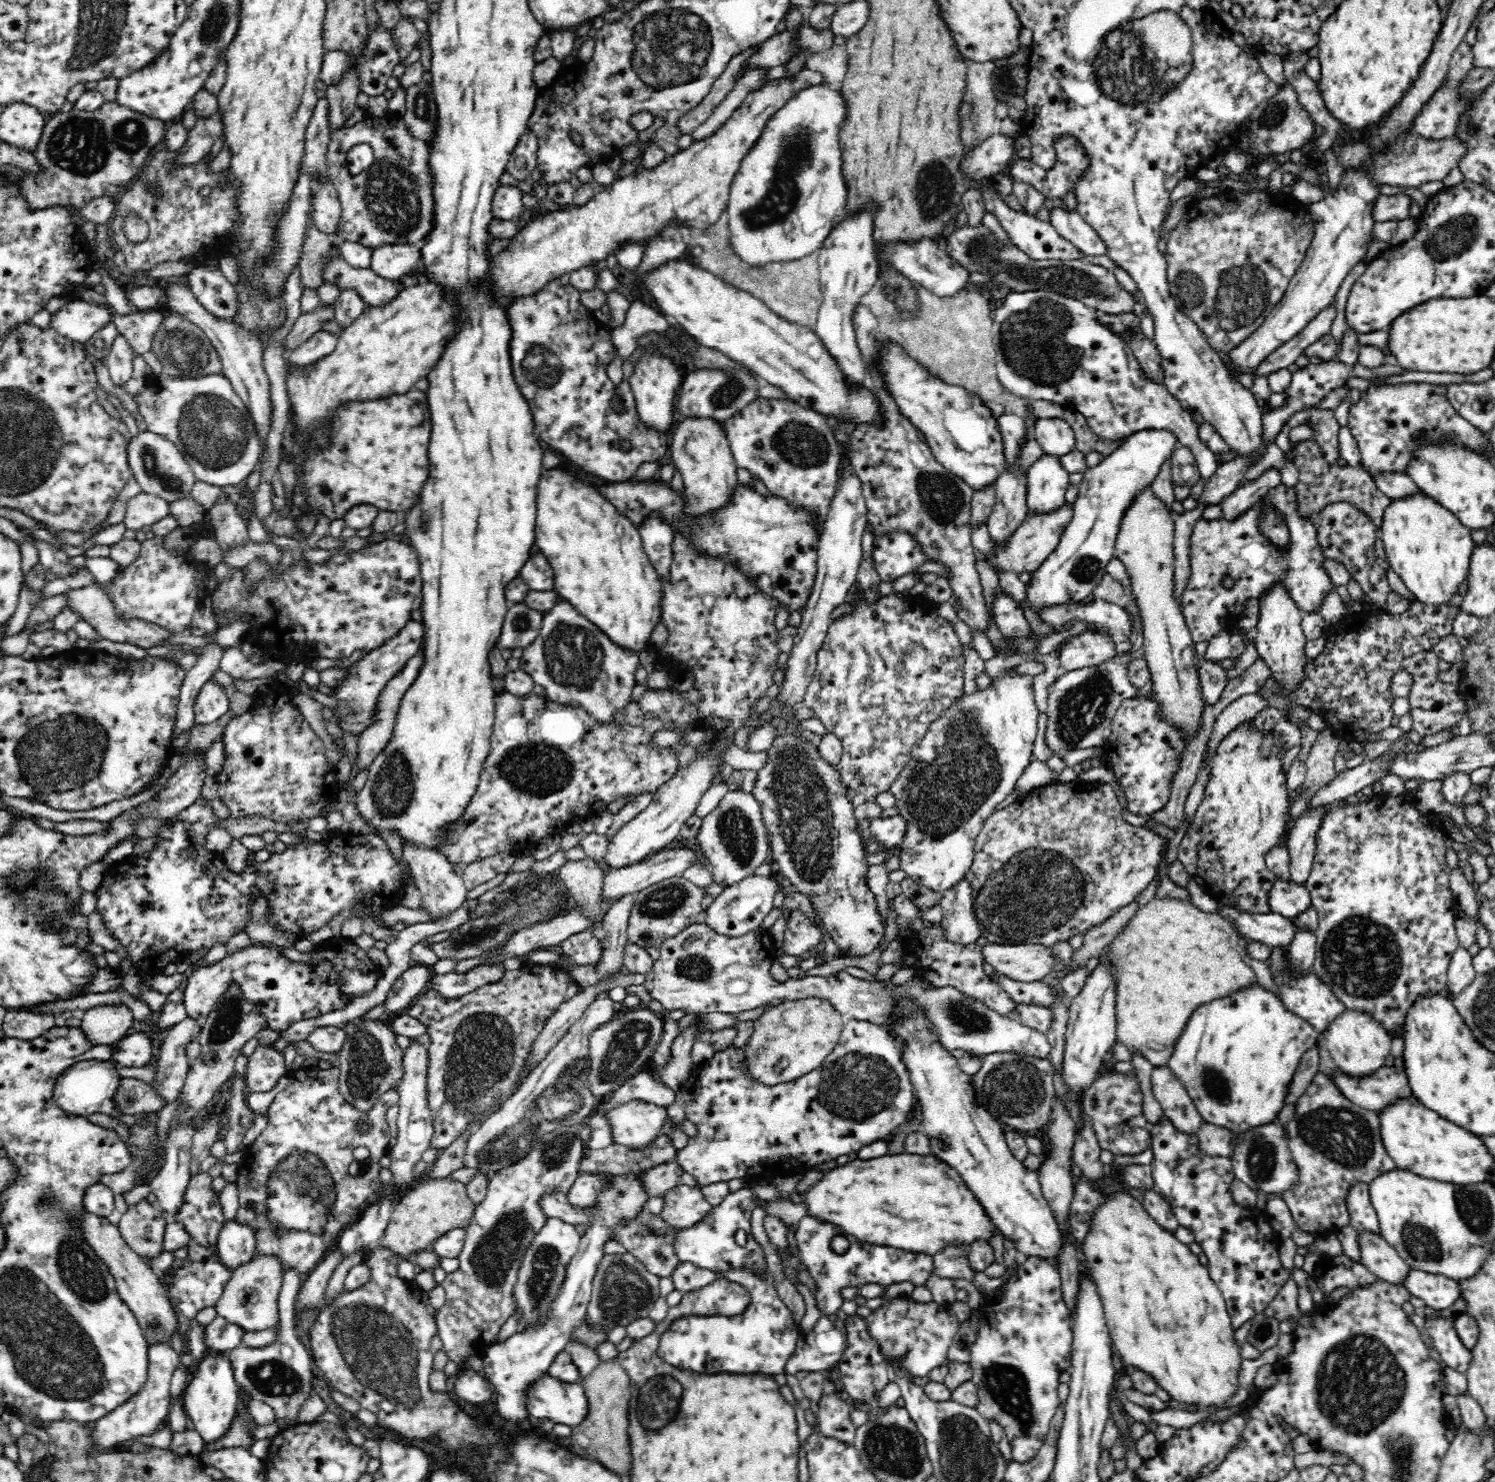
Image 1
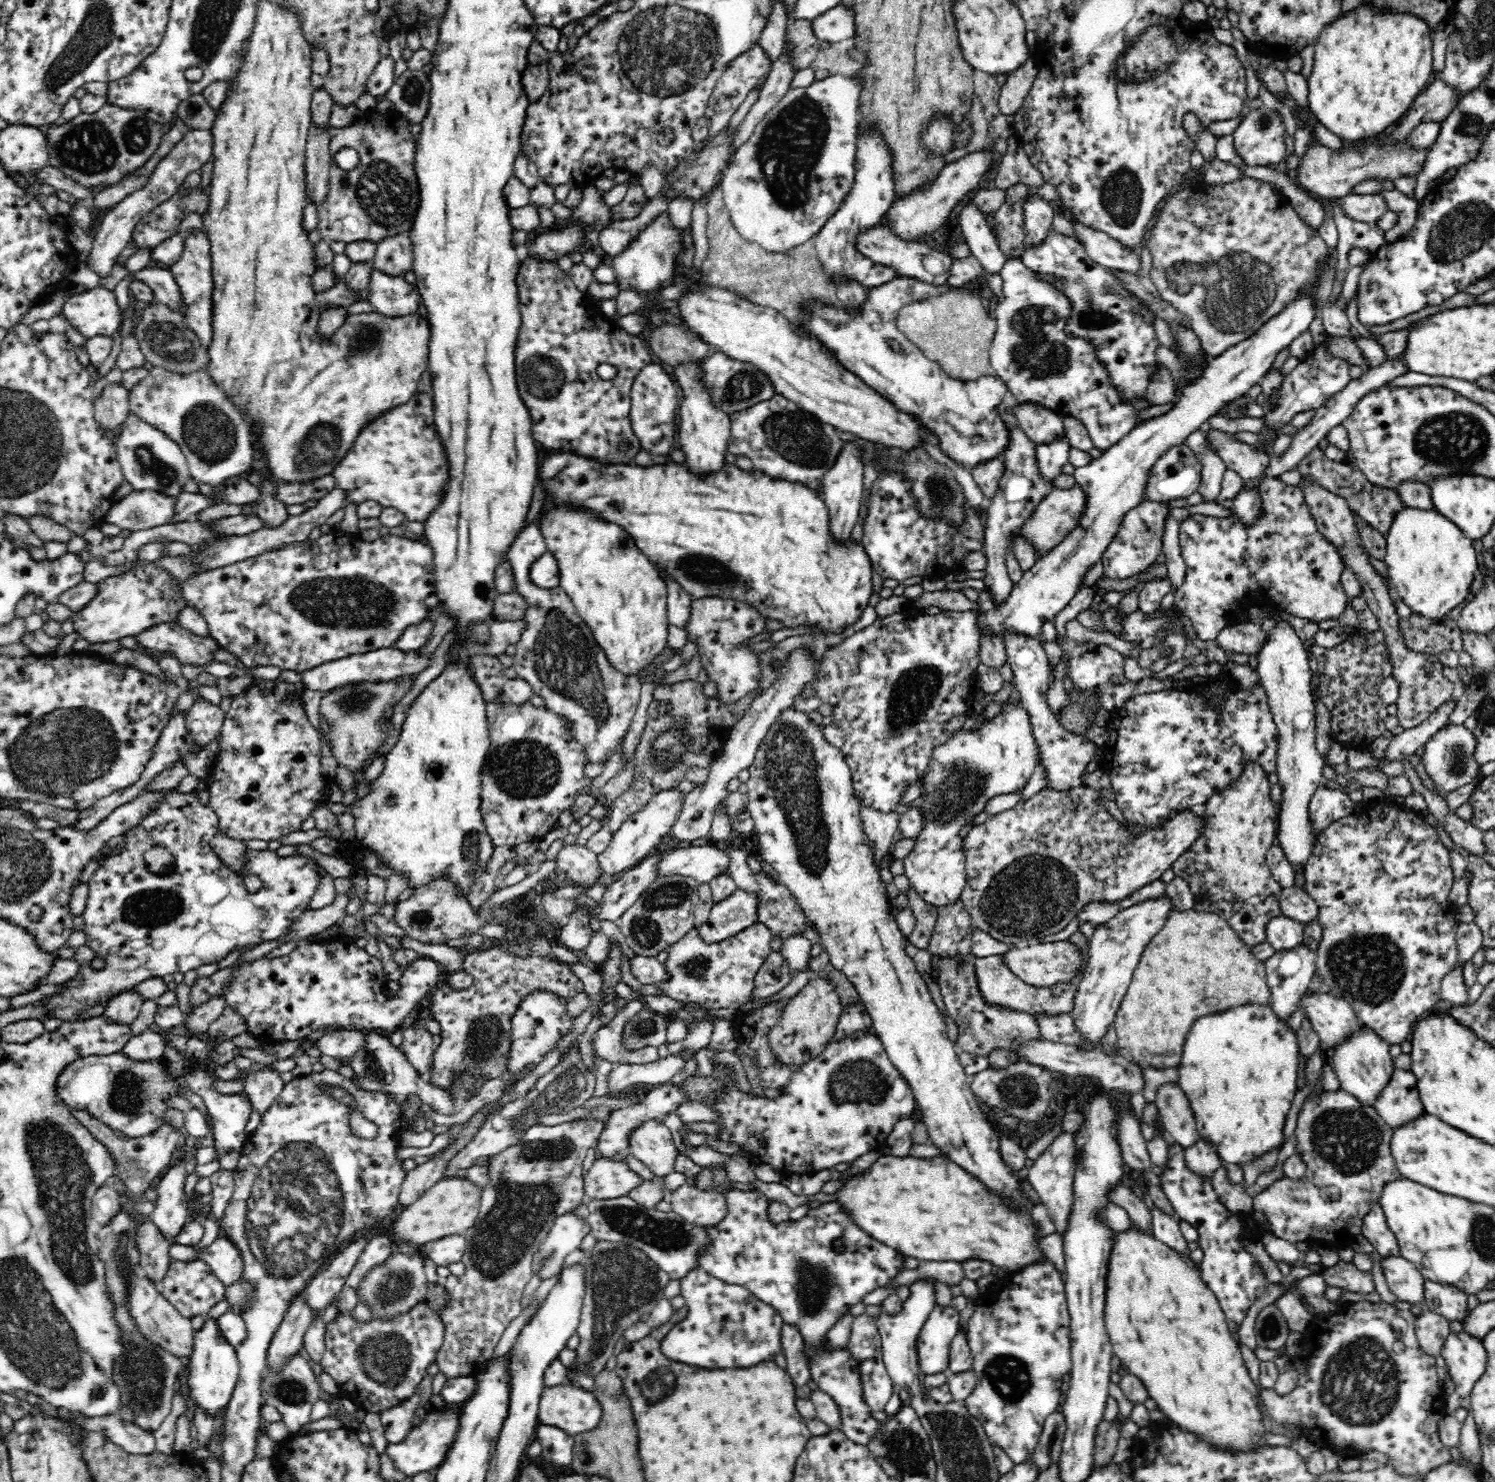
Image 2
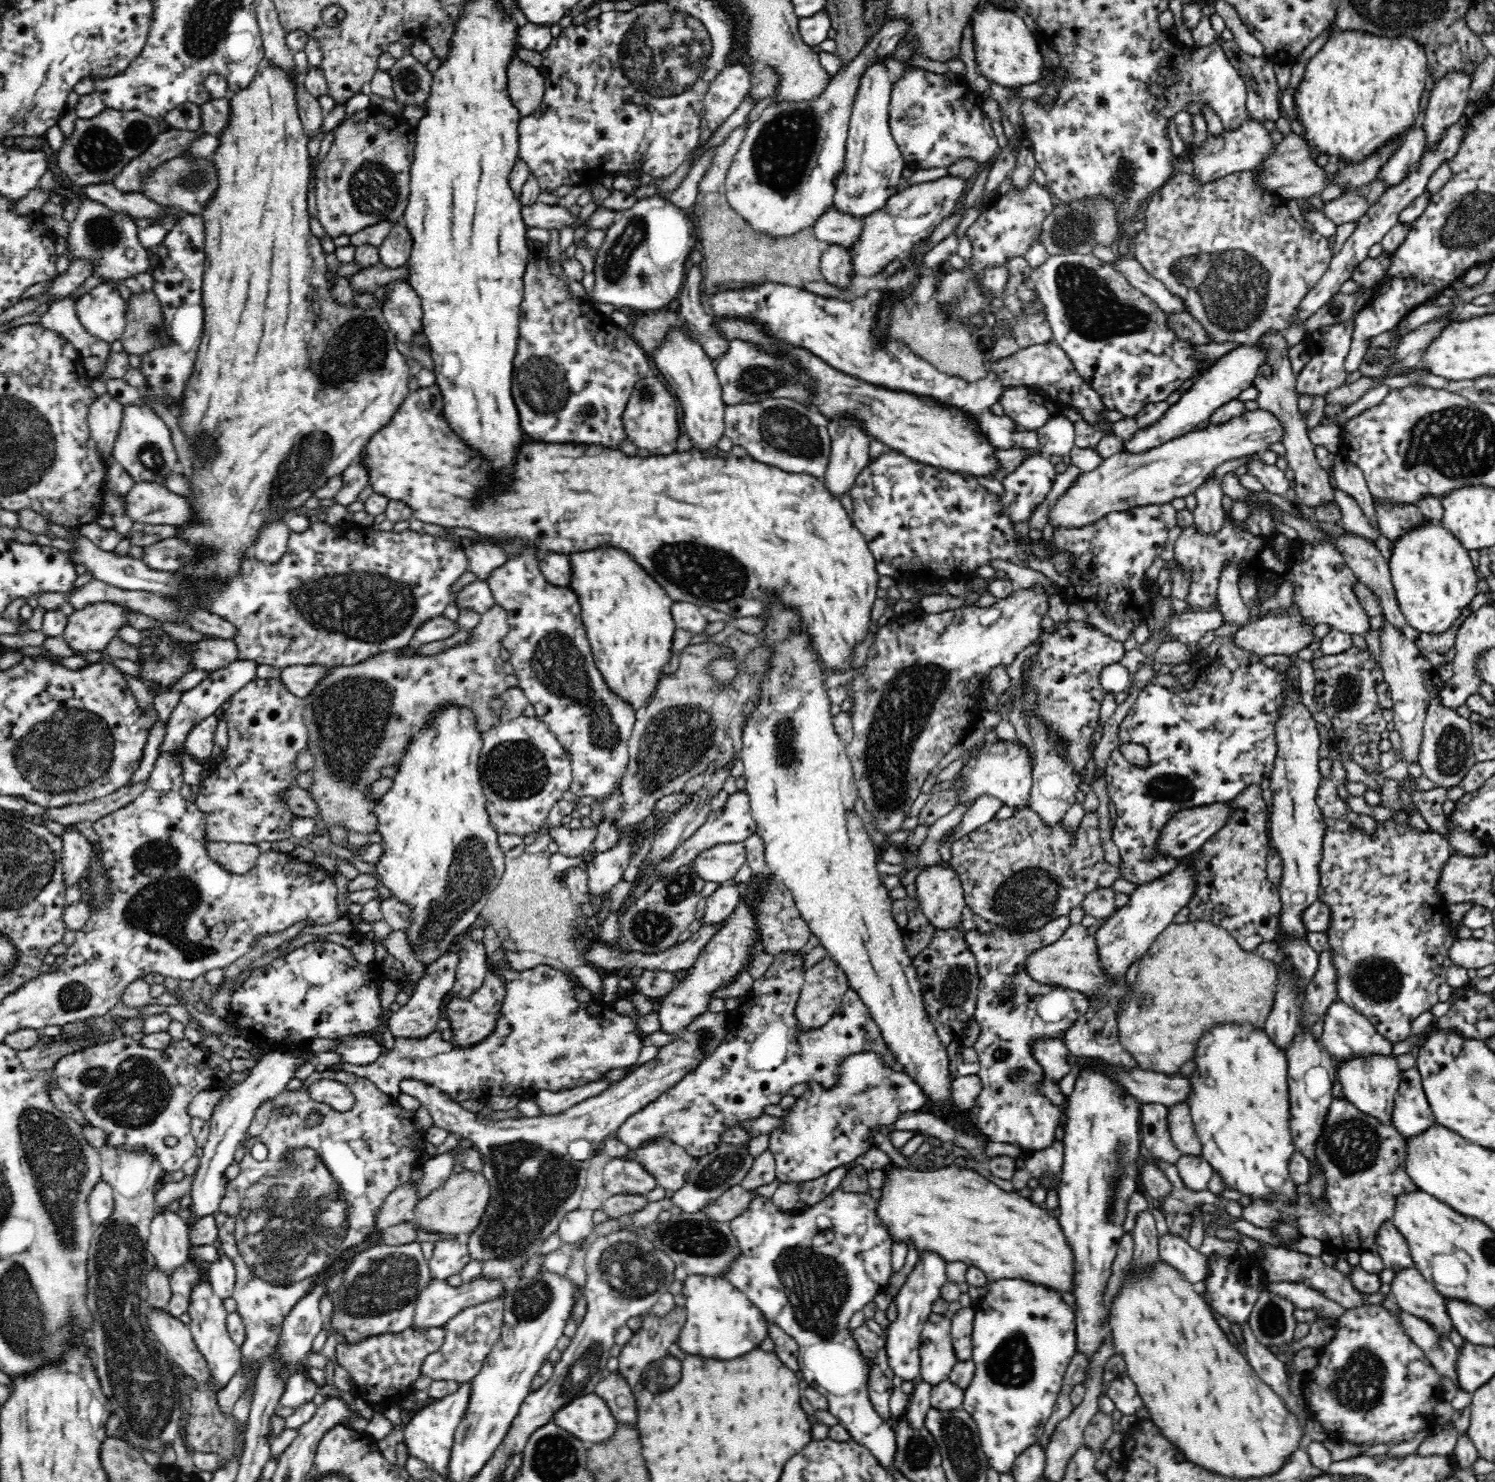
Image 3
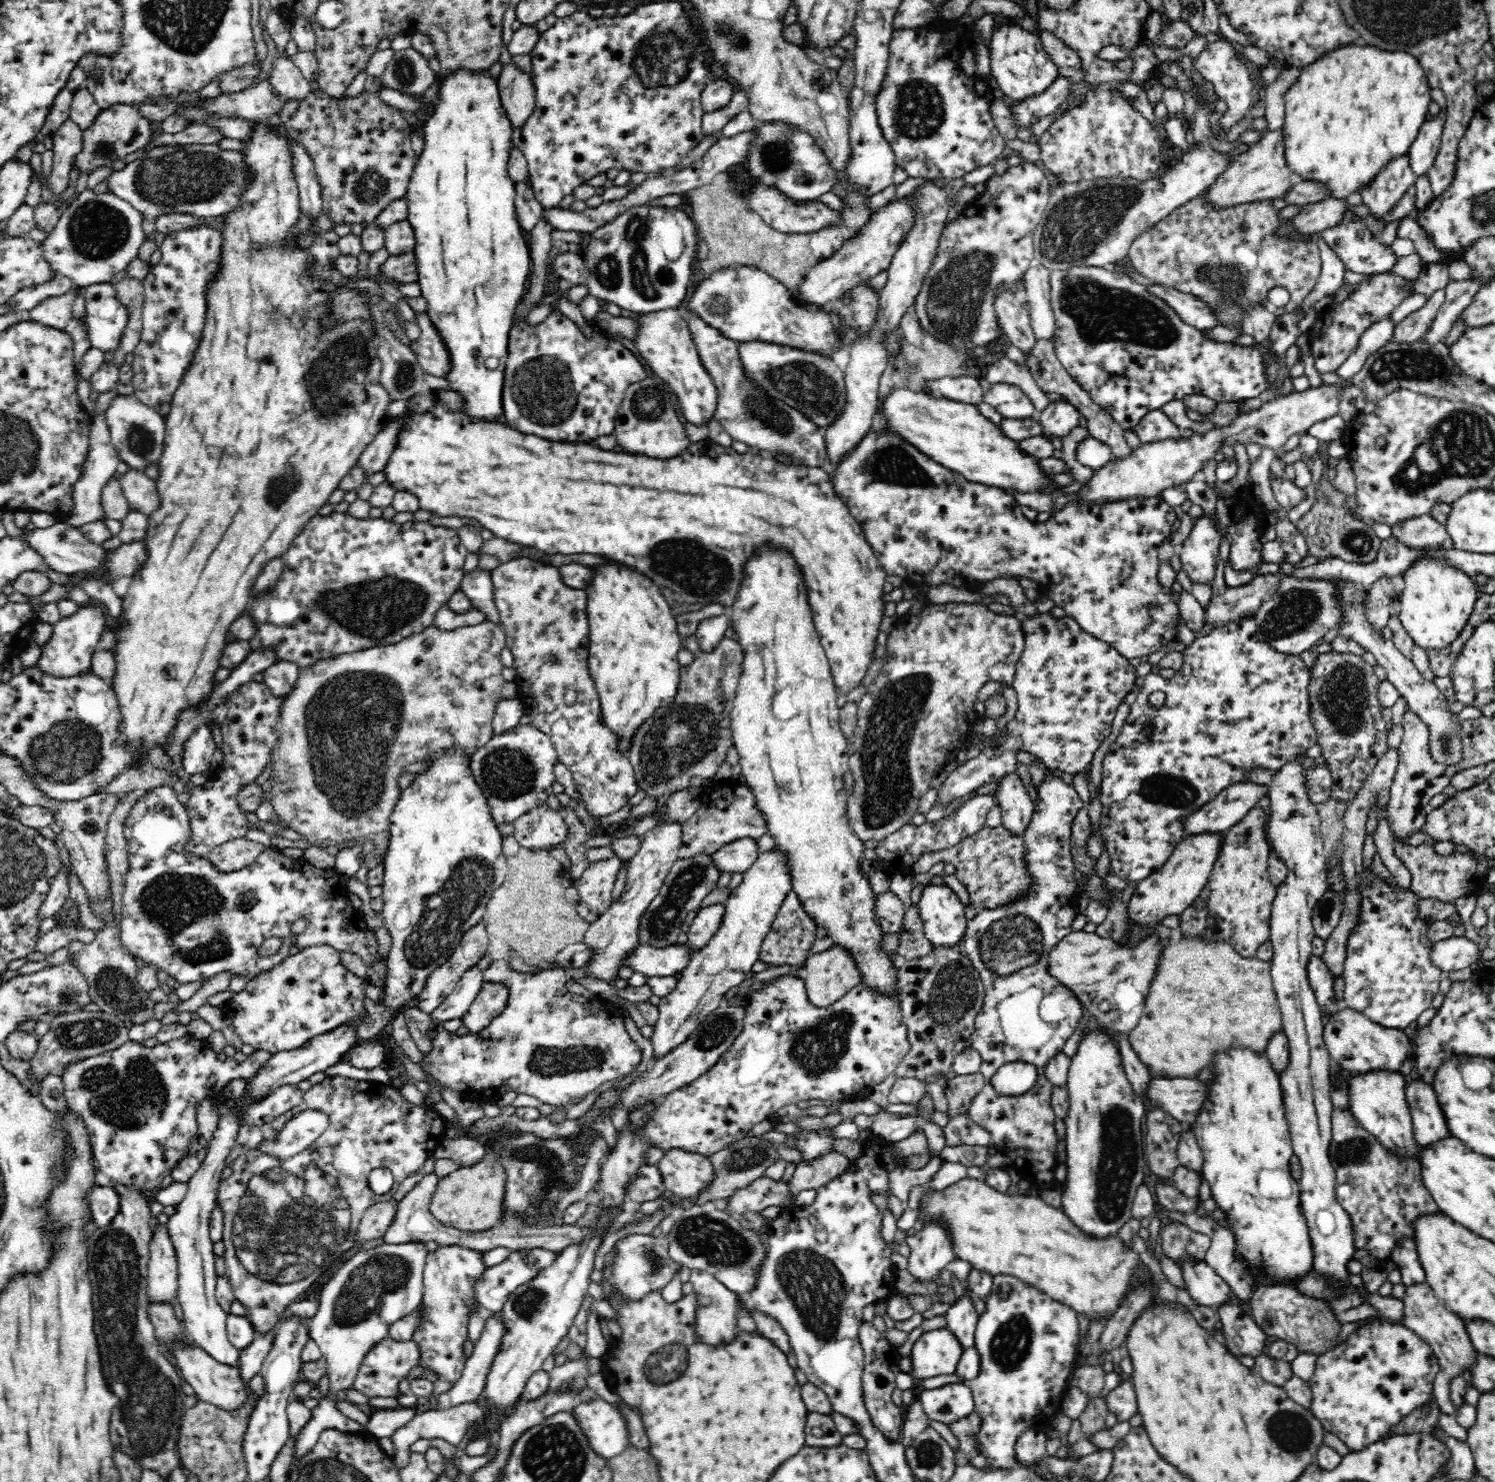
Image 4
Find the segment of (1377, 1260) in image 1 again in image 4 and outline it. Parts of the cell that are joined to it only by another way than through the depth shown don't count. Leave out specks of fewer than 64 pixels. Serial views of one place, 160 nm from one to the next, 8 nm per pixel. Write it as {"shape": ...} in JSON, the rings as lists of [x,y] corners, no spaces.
{"shape":[[[1428,1283],[1407,1286],[1403,1303],[1404,1316],[1402,1316],[1402,1320],[1391,1322],[1404,1325],[1431,1346],[1439,1365],[1439,1374],[1433,1386],[1435,1400],[1442,1413],[1454,1415],[1456,1411],[1450,1401],[1450,1384],[1454,1378],[1464,1375],[1466,1371],[1472,1374],[1472,1368],[1476,1366],[1475,1362],[1479,1352],[1473,1348],[1471,1338],[1465,1329],[1465,1322],[1458,1315],[1446,1309]]]}

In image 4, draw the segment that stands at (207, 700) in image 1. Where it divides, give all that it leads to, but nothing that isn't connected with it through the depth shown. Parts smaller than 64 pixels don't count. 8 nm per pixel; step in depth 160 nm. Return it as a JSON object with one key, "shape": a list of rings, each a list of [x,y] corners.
{"shape":[[[208,724],[198,727],[183,745],[182,765],[185,772],[190,775],[208,775],[210,762],[214,758],[214,750],[216,750],[211,726]]]}

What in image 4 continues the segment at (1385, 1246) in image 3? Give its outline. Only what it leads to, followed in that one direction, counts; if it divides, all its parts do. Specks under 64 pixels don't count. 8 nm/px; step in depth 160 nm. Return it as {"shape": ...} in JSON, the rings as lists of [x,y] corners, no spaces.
{"shape":[[[1404,1239],[1398,1242],[1390,1257],[1401,1272],[1402,1281],[1405,1286],[1424,1283],[1426,1280],[1425,1270],[1421,1268],[1417,1246],[1414,1241]]]}

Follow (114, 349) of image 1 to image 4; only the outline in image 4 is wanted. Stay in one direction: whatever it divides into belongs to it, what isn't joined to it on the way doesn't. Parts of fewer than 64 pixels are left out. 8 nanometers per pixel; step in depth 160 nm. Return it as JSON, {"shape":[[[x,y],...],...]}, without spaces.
{"shape":[[[103,415],[96,416],[91,422],[89,452],[87,460],[83,464],[83,474],[73,486],[70,518],[66,518],[64,522],[60,523],[66,523],[66,525],[80,528],[82,525],[90,522],[104,521],[106,519],[105,510],[101,503],[101,493],[105,483],[116,474],[120,461],[121,459],[118,457],[116,450],[112,447],[109,429],[105,424],[105,417]]]}

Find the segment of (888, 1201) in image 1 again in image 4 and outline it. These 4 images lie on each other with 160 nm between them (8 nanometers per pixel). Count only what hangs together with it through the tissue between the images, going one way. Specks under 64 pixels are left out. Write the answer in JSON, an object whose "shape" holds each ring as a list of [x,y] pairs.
{"shape":[[[963,1178],[952,1183],[942,1192],[932,1192],[924,1214],[928,1220],[940,1218],[948,1224],[953,1252],[960,1260],[969,1262],[974,1269],[996,1275],[1010,1275],[1035,1286],[1050,1298],[1064,1303],[1076,1314],[1087,1317],[1090,1322],[1107,1320],[1118,1310],[1125,1296],[1145,1281],[1140,1255],[1127,1246],[1118,1234],[1109,1238],[1095,1238],[1073,1225],[1063,1210],[1048,1205],[1040,1196],[1008,1196],[988,1183]]]}

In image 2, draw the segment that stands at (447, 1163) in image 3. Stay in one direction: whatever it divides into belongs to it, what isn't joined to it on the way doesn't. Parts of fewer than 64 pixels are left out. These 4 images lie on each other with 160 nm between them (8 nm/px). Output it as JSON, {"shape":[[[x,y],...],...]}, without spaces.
{"shape":[[[572,1044],[564,1058],[550,1072],[538,1076],[538,1080],[534,1082],[534,1086],[520,1098],[504,1104],[498,1108],[496,1113],[491,1113],[482,1128],[477,1132],[472,1142],[456,1156],[452,1158],[447,1177],[454,1176],[458,1170],[470,1169],[477,1165],[489,1164],[492,1156],[502,1154],[506,1148],[516,1146],[522,1142],[524,1132],[532,1126],[540,1125],[544,1116],[550,1114],[564,1114],[576,1108],[582,1108],[592,1096],[594,1096],[594,1088],[596,1088],[596,1078],[592,1070],[586,1066],[580,1046]]]}

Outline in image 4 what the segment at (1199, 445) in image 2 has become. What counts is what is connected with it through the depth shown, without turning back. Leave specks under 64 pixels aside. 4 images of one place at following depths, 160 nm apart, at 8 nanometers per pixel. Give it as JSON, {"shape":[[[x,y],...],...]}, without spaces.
{"shape":[[[1210,516],[1195,520],[1180,552],[1181,570],[1190,584],[1211,586],[1219,563],[1219,545],[1220,536]]]}

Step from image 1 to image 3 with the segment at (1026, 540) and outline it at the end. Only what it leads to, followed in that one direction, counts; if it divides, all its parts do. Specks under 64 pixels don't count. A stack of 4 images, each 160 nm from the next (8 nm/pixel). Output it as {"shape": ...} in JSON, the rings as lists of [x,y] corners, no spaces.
{"shape":[[[1263,409],[1245,410],[1225,424],[1208,425],[1203,430],[1168,441],[1160,446],[1160,450],[1144,454],[1144,458],[1120,458],[1119,453],[1114,454],[1095,470],[1082,473],[1072,488],[1056,498],[1048,510],[1049,522],[1056,529],[1075,529],[1114,511],[1166,504],[1174,498],[1187,497],[1200,488],[1218,464],[1270,450],[1273,443],[1284,442],[1284,434],[1284,425],[1276,415]]]}

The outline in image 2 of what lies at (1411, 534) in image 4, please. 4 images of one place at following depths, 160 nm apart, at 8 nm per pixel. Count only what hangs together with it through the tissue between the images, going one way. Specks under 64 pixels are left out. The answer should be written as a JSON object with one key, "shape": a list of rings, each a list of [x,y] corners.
{"shape":[[[1316,446],[1310,452],[1310,455],[1298,464],[1296,470],[1302,475],[1302,481],[1306,481],[1306,483],[1310,483],[1314,487],[1325,489],[1334,495],[1345,498],[1359,520],[1367,523],[1383,535],[1388,532],[1396,511],[1399,511],[1402,507],[1406,507],[1400,502],[1395,490],[1371,484],[1366,479],[1364,472],[1361,472],[1356,465],[1351,465],[1345,461],[1333,462],[1332,460],[1328,460],[1324,450],[1320,446]]]}

